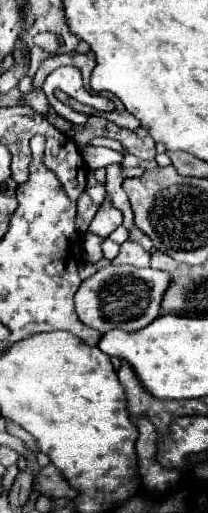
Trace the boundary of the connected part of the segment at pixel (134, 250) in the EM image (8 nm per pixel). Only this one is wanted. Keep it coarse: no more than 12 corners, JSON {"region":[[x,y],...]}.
{"region":[[136,241],[120,245],[114,259],[116,265],[150,267],[150,253]]}

